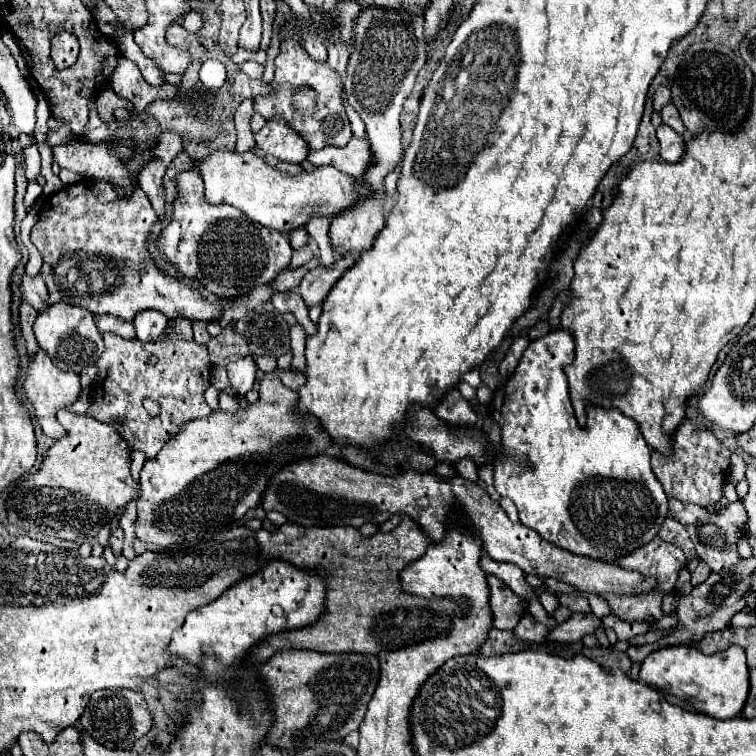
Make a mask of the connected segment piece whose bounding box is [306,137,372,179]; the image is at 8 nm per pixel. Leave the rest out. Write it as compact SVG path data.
M352 137L346 147L324 147L320 151L310 151L306 159L312 167L322 167L322 165L334 165L342 173L348 173L352 177L362 177L366 167L372 161L370 155L370 143L368 139L358 139Z

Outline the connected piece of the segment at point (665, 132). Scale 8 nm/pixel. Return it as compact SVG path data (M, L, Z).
M660 125L656 129L656 135L658 135L658 141L660 141L660 157L668 163L676 163L680 161L678 157L682 157L682 147L684 147L684 139L682 135L674 133L668 125Z

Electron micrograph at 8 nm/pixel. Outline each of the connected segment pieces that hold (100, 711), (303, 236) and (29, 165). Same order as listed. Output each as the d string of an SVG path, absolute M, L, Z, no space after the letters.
M100 689L86 705L84 715L80 717L80 725L88 735L92 735L100 745L108 749L132 749L132 743L150 731L152 717L140 691Z
M302 227L302 229L294 229L294 233L288 233L288 239L290 239L292 249L302 249L308 243L310 235L308 235L306 227Z
M36 145L23 150L26 167L26 177L29 182L36 182L41 168L41 157Z

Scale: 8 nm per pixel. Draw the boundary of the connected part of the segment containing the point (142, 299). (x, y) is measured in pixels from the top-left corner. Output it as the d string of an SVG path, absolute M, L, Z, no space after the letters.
M84 179L80 183L66 185L58 193L44 199L40 213L38 213L38 223L34 225L30 237L44 259L40 275L44 277L46 287L48 287L48 295L50 295L48 305L64 301L70 305L80 305L94 315L110 313L110 315L122 317L124 321L132 321L136 313L146 311L146 309L160 311L168 319L178 319L178 317L186 317L190 321L218 319L220 309L216 305L208 303L190 285L162 275L156 269L154 261L148 259L144 243L146 243L150 227L154 225L158 215L152 209L150 199L140 189L140 185L134 181L132 187L134 187L132 193L120 197L114 189L114 183L102 181L102 179L98 179L98 181Z

